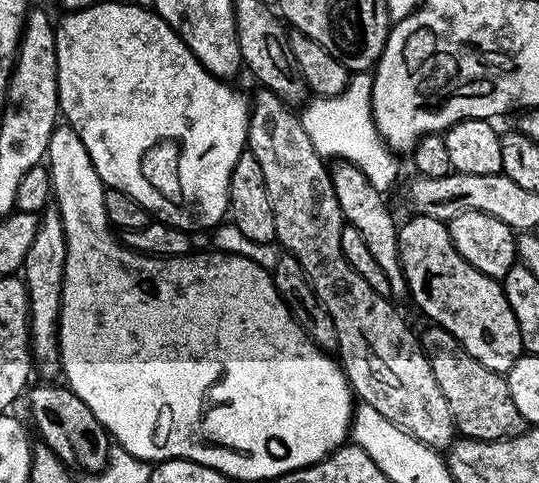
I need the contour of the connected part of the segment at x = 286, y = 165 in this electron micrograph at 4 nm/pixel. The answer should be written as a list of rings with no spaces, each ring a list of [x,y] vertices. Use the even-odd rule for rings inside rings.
[[[263,87],[257,90],[250,97],[246,149],[262,166],[266,195],[270,195],[270,207],[274,211],[276,241],[281,245],[279,248],[302,263],[302,271],[306,271],[322,307],[326,307],[330,319],[334,319],[338,360],[353,394],[363,404],[374,407],[382,419],[390,419],[394,427],[406,431],[423,445],[437,451],[447,450],[458,437],[454,415],[450,415],[446,395],[442,395],[442,387],[438,387],[438,379],[434,379],[434,371],[430,371],[430,363],[422,351],[419,336],[415,332],[412,334],[403,315],[391,305],[393,302],[385,294],[374,291],[374,287],[370,287],[370,283],[366,283],[366,279],[362,279],[362,275],[358,275],[358,271],[346,263],[346,255],[342,255],[342,227],[346,224],[342,207],[338,203],[338,195],[334,195],[329,166],[314,143],[310,143],[303,120],[297,114],[295,117],[288,102],[278,95]]]

